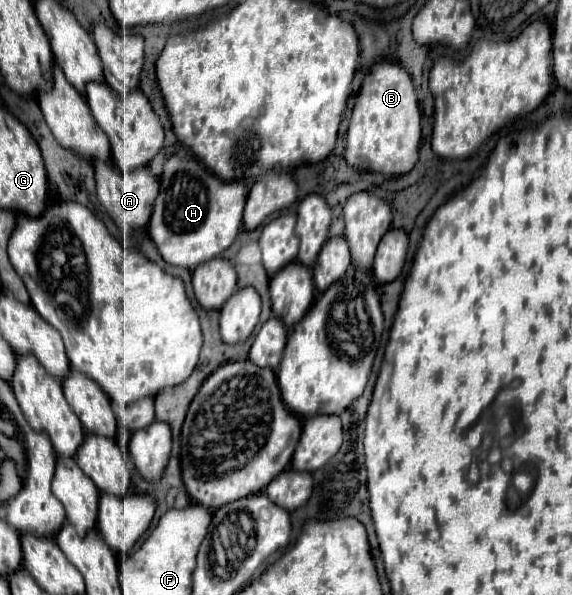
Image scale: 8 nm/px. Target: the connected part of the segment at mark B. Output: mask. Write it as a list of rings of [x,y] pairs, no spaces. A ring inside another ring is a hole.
[[[377,61],[367,73],[347,129],[345,159],[355,169],[401,175],[413,169],[421,143],[421,109],[411,75],[391,61]]]

